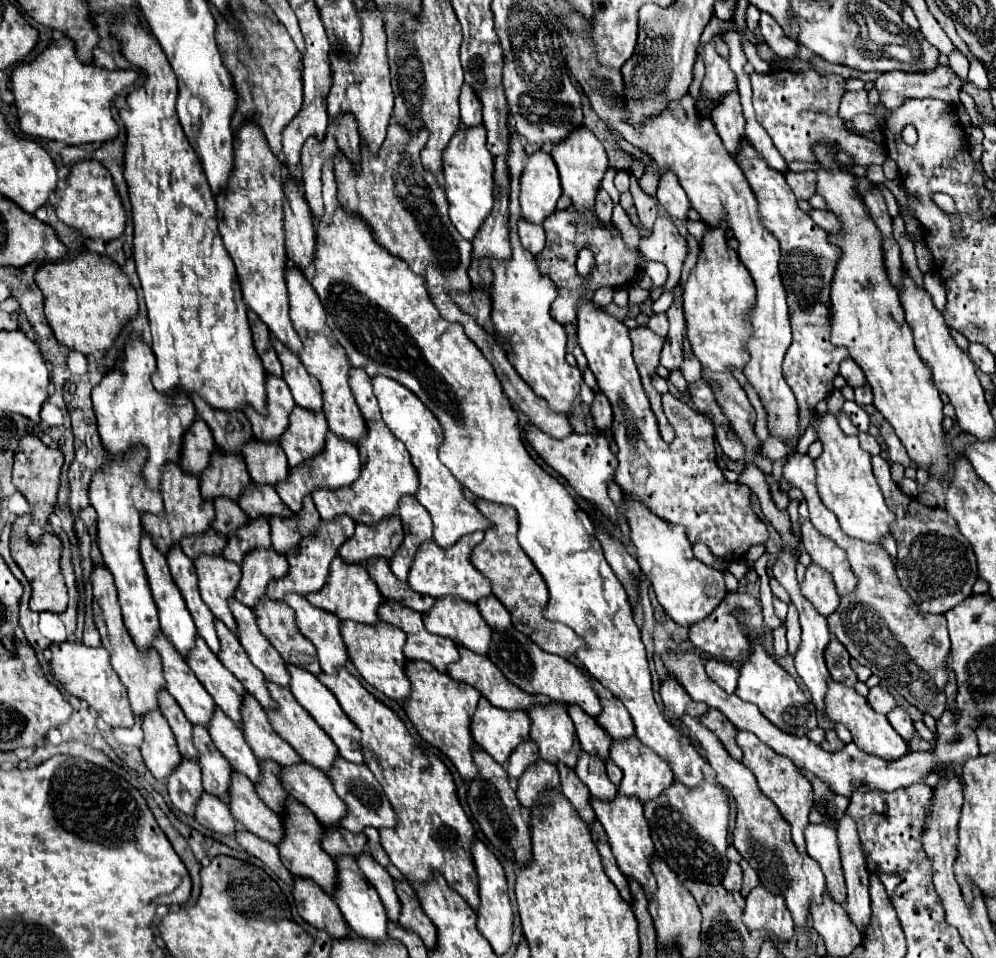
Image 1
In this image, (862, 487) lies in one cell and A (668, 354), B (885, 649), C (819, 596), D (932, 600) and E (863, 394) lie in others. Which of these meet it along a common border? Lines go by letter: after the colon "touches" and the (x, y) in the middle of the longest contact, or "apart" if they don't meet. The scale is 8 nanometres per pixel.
A: apart
B: touches (834, 512)
C: apart
D: touches (883, 496)
E: apart

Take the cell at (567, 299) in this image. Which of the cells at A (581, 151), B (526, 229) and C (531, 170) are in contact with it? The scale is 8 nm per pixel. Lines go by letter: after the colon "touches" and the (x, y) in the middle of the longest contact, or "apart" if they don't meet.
A: touches (580, 214)
B: touches (544, 240)
C: touches (548, 216)

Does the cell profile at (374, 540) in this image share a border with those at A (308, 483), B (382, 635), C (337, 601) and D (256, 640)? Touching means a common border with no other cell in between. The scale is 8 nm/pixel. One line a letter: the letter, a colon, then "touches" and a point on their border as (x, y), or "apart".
A: apart
B: apart
C: touches (351, 563)
D: apart

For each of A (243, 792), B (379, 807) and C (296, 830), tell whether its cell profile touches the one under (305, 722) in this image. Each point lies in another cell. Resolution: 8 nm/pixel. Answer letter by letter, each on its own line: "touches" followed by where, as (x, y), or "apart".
A: apart
B: touches (333, 764)
C: apart

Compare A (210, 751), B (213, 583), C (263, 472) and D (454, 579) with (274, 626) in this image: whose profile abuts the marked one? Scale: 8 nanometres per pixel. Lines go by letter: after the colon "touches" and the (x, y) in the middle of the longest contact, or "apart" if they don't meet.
A: apart
B: apart
C: apart
D: apart

